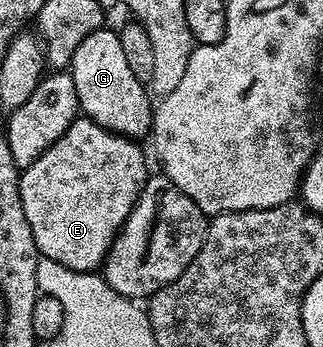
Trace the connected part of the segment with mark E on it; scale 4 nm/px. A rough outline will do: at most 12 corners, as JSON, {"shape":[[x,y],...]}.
{"shape":[[87,118],[20,172],[36,251],[96,272],[150,177]]}

